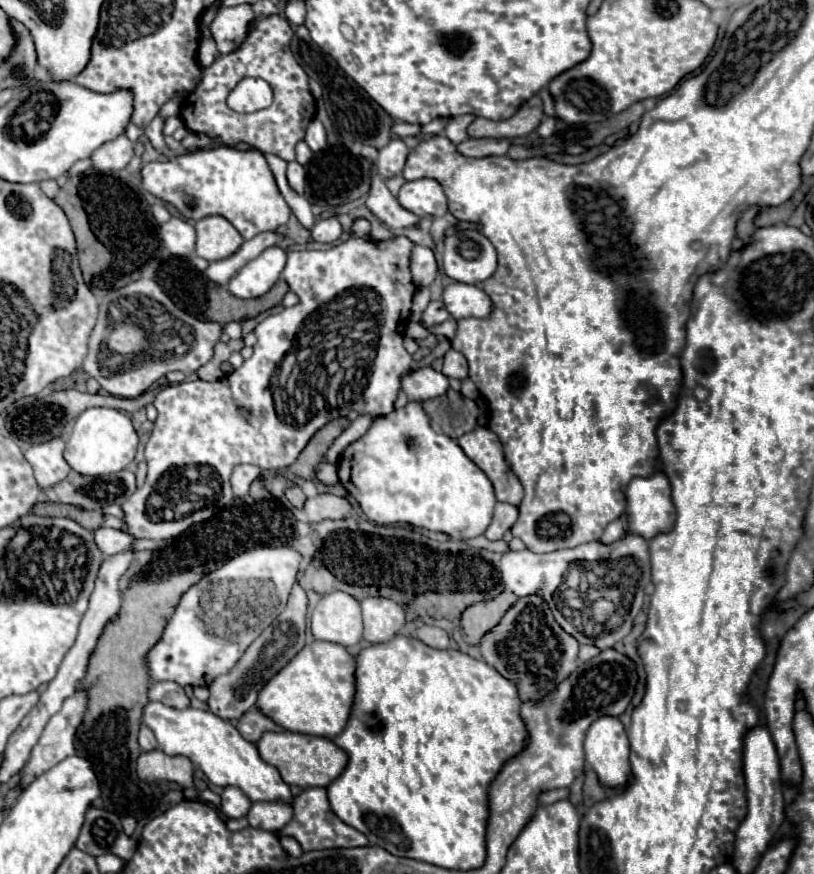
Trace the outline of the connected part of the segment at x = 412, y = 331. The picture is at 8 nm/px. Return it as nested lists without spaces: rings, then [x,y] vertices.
[[[409,322],[407,324],[407,332],[405,332],[409,338],[413,338],[413,340],[423,340],[423,338],[427,338],[431,332],[429,330],[425,330],[419,322]]]

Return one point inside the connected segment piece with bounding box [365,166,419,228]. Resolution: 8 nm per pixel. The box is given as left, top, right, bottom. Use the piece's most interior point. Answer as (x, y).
(380, 202)

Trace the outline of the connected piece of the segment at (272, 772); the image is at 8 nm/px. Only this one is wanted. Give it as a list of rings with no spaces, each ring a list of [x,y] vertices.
[[[149,702],[143,708],[141,724],[145,724],[157,738],[159,748],[169,756],[187,756],[195,768],[199,768],[215,786],[237,786],[253,802],[259,800],[289,800],[289,784],[283,782],[277,768],[263,762],[257,746],[247,742],[231,722],[221,720],[209,710],[195,708],[171,708],[163,702]]]

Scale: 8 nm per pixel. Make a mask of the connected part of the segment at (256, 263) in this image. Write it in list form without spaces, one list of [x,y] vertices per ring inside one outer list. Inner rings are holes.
[[[271,246],[255,260],[245,264],[237,276],[229,282],[229,292],[237,298],[259,298],[267,294],[279,280],[287,264],[287,252],[279,246]]]

